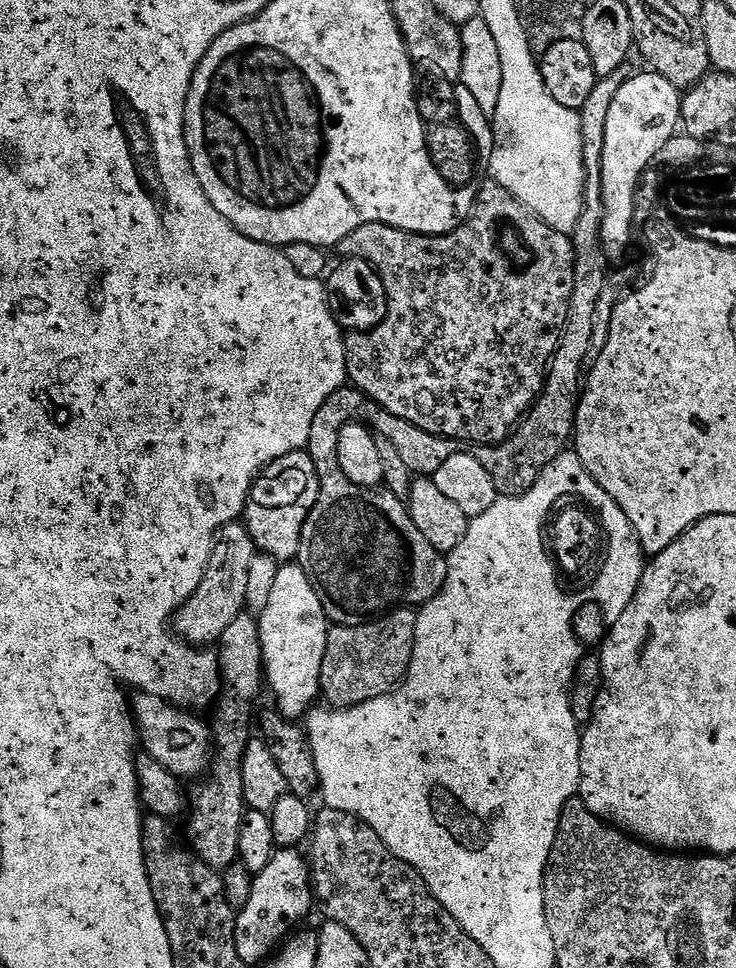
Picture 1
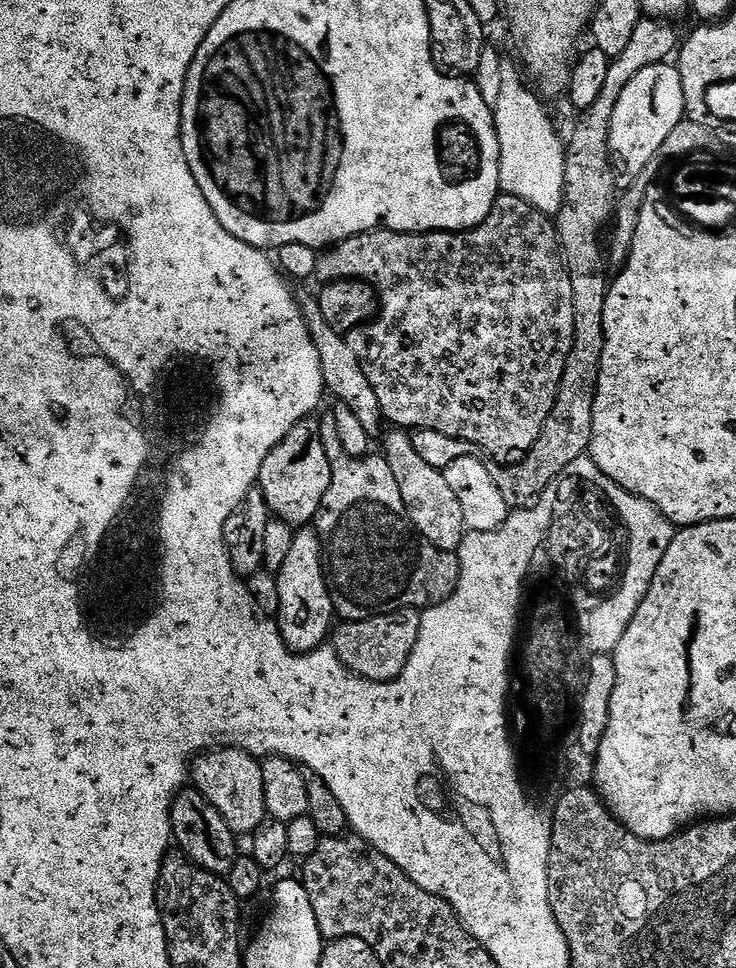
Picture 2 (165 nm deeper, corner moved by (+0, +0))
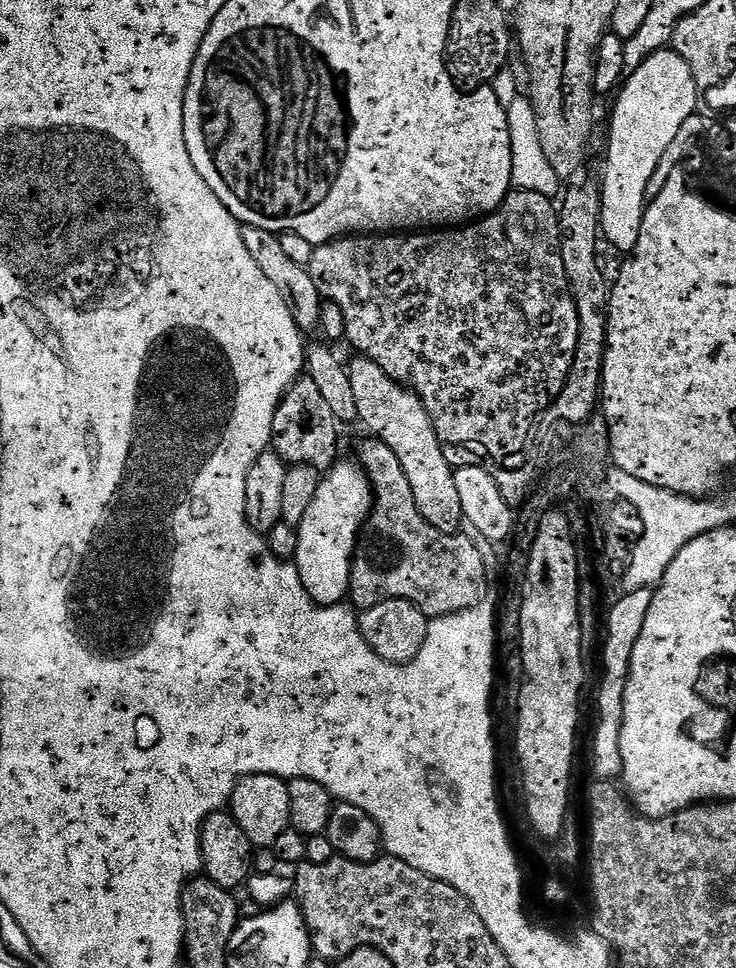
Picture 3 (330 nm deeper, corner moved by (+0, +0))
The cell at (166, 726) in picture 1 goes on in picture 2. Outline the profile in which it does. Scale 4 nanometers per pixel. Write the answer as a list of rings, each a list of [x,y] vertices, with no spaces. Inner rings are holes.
[[[221,747],[219,750],[209,750],[196,757],[190,768],[190,780],[197,792],[226,818],[230,830],[237,834],[251,834],[262,826],[262,822],[269,819],[266,810],[266,786],[262,784],[262,763],[257,757],[251,756],[243,748]]]

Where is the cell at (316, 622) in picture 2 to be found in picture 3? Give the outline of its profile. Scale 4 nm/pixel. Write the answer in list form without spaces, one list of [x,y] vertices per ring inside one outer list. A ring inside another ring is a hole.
[[[341,459],[327,469],[326,475],[318,486],[318,494],[314,494],[314,502],[306,509],[306,518],[296,528],[297,552],[294,559],[298,574],[302,578],[302,586],[306,586],[306,594],[316,604],[338,604],[348,596],[350,586],[350,570],[352,569],[352,555],[356,552],[360,533],[364,521],[372,506],[372,486],[368,483],[368,476],[359,463]]]

